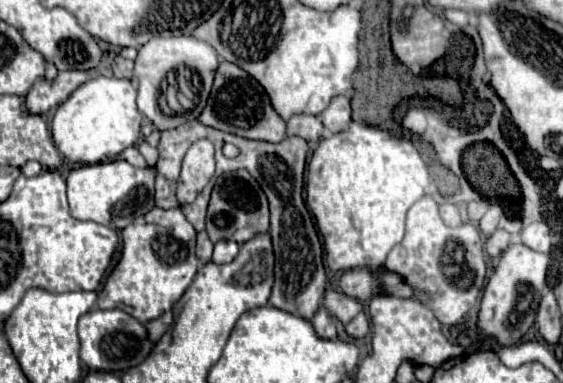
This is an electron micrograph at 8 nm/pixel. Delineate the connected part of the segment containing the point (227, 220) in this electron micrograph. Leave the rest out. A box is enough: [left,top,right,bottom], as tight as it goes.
[207,171,269,245]

